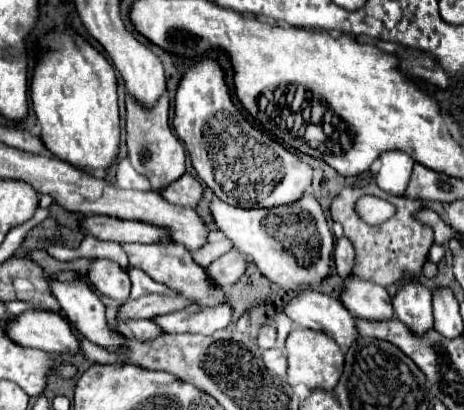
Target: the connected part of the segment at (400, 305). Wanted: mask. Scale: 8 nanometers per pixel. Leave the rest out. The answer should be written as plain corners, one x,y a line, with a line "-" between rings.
404,284
392,300
396,318
408,326
416,336
424,336
434,328
432,294
420,284

